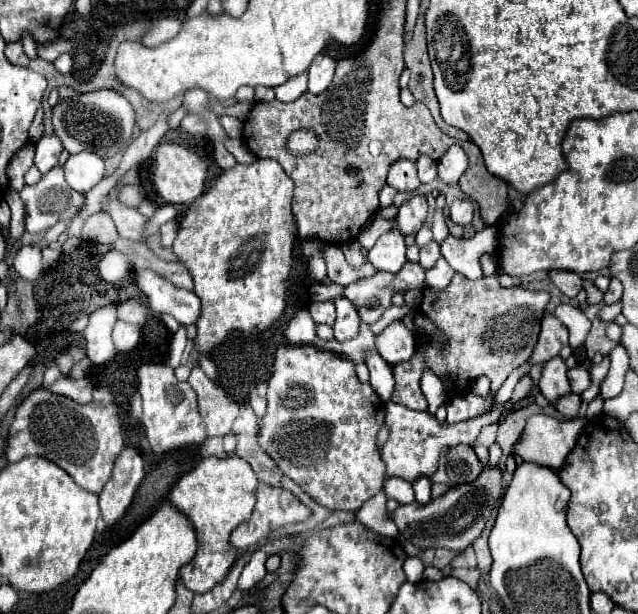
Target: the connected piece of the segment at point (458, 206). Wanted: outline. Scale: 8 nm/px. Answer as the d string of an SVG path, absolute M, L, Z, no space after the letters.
M462 199L462 201L454 201L450 205L450 219L458 225L468 225L474 217L474 205L472 201L468 199Z

